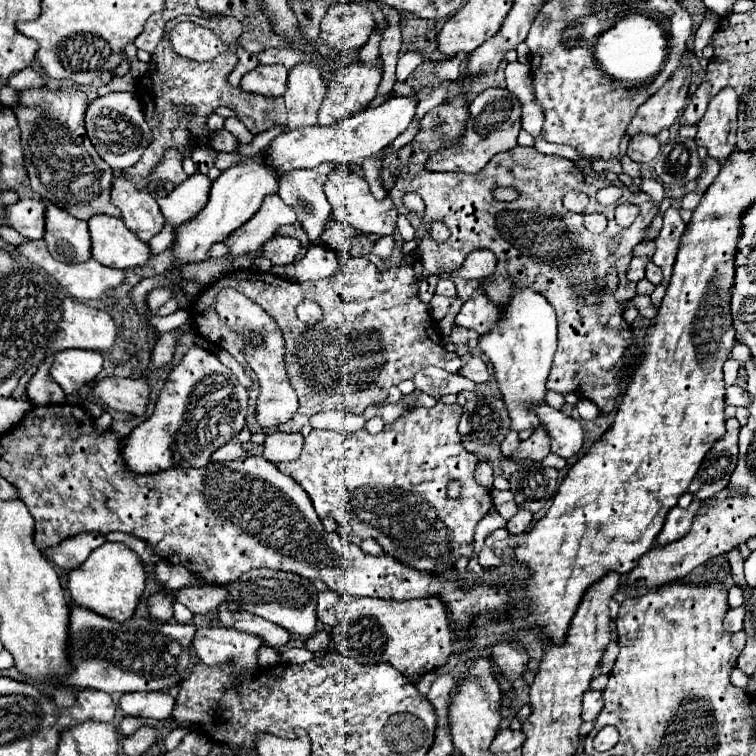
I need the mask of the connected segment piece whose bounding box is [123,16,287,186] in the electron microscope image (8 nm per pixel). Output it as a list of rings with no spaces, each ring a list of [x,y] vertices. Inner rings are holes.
[[[223,16],[223,18],[197,18],[195,22],[199,22],[201,26],[209,28],[221,42],[225,42],[225,46],[229,46],[227,52],[215,56],[209,62],[195,62],[189,58],[179,56],[171,42],[169,42],[169,30],[179,22],[179,18],[171,20],[165,26],[165,36],[163,36],[157,50],[151,56],[149,62],[149,72],[145,74],[145,78],[141,80],[137,94],[141,98],[143,104],[143,112],[147,116],[147,124],[151,128],[151,144],[147,146],[147,152],[143,152],[143,156],[139,158],[139,162],[131,168],[127,168],[123,174],[129,176],[135,184],[143,186],[151,174],[151,168],[161,160],[163,152],[171,146],[175,146],[179,152],[183,152],[187,146],[195,146],[195,140],[199,136],[207,134],[206,122],[209,114],[213,110],[217,110],[219,106],[229,106],[239,120],[243,120],[243,124],[253,132],[265,132],[277,124],[285,124],[287,122],[287,110],[283,104],[283,98],[267,98],[267,96],[259,96],[253,92],[243,90],[241,86],[233,86],[227,82],[231,70],[237,64],[237,40],[241,36],[241,24],[235,18]],[[177,104],[191,104],[195,108],[195,112],[191,114],[183,114],[177,110]],[[267,104],[269,104],[269,112],[267,112]]]

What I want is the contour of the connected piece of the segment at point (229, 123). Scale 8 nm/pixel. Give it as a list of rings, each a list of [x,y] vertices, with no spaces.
[[[231,116],[231,118],[225,120],[225,130],[229,130],[231,134],[235,134],[243,144],[249,144],[253,140],[253,134],[235,116]]]

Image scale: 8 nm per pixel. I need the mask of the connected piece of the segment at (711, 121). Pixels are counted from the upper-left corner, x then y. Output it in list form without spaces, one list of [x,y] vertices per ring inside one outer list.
[[[723,88],[711,98],[705,116],[697,124],[695,142],[705,146],[711,158],[725,160],[735,150],[737,104],[735,90]]]

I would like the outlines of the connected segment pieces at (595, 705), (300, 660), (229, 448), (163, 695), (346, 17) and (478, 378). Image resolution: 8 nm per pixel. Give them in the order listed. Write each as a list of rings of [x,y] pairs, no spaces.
[[[587,690],[583,694],[583,722],[593,722],[597,718],[597,714],[601,712],[603,708],[603,698],[601,698],[601,692],[597,690]]]
[[[304,647],[292,648],[281,654],[281,663],[301,665],[309,660],[312,660],[313,657],[314,654]]]
[[[229,442],[229,444],[225,444],[223,448],[215,450],[213,456],[211,456],[211,460],[213,460],[213,462],[225,462],[225,460],[241,458],[241,456],[247,456],[247,452],[243,450],[243,446],[237,444],[237,442]]]
[[[127,692],[119,698],[123,714],[133,718],[165,720],[171,716],[175,700],[167,692]]]
[[[333,4],[321,20],[321,40],[335,52],[351,54],[367,42],[373,28],[375,18],[365,4]]]
[[[473,356],[461,370],[459,374],[463,374],[465,378],[473,380],[473,382],[487,382],[489,380],[489,368],[487,364],[479,358],[479,356]]]

